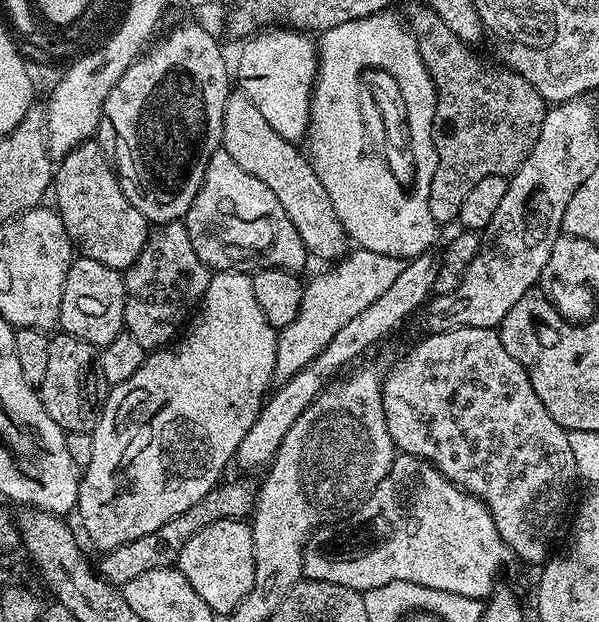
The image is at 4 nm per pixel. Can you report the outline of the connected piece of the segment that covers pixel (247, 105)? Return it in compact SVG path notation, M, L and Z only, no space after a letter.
M230 93L227 104L223 108L223 136L221 146L243 168L243 172L251 172L255 180L263 180L275 196L279 196L279 204L283 204L283 212L291 216L291 224L299 232L306 251L317 258L337 260L346 253L347 235L345 226L333 207L333 201L327 196L312 161L304 153L297 151L294 143L288 142L259 113L259 108L251 104L246 94Z

